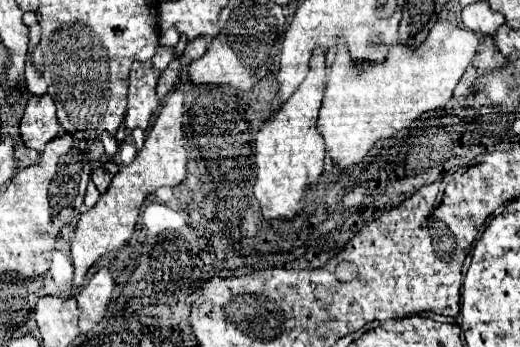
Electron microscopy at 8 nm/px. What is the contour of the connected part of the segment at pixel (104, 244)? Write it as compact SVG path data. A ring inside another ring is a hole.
M177 88L169 94L167 104L161 108L151 132L145 138L143 148L137 152L131 164L119 168L113 176L109 188L101 194L97 204L79 216L75 226L75 238L71 242L71 260L75 264L73 286L81 286L87 270L105 254L119 250L133 234L139 206L143 204L145 196L155 192L161 186L177 186L185 178L185 162L187 152L183 144L183 88Z

